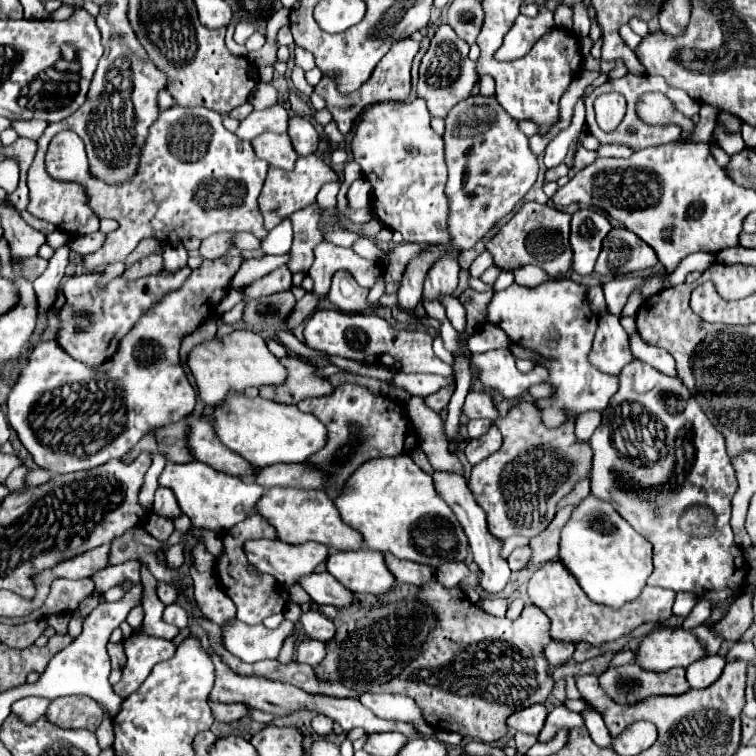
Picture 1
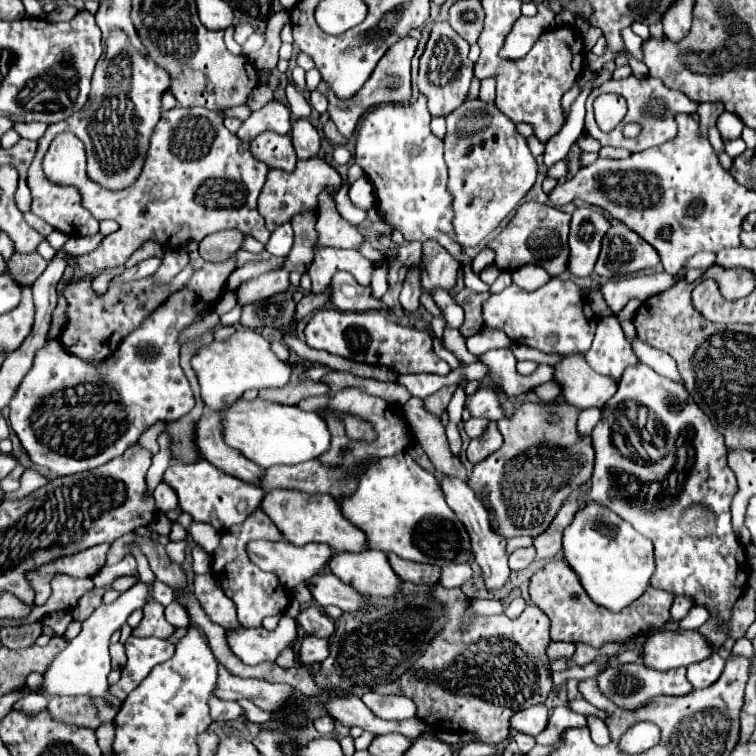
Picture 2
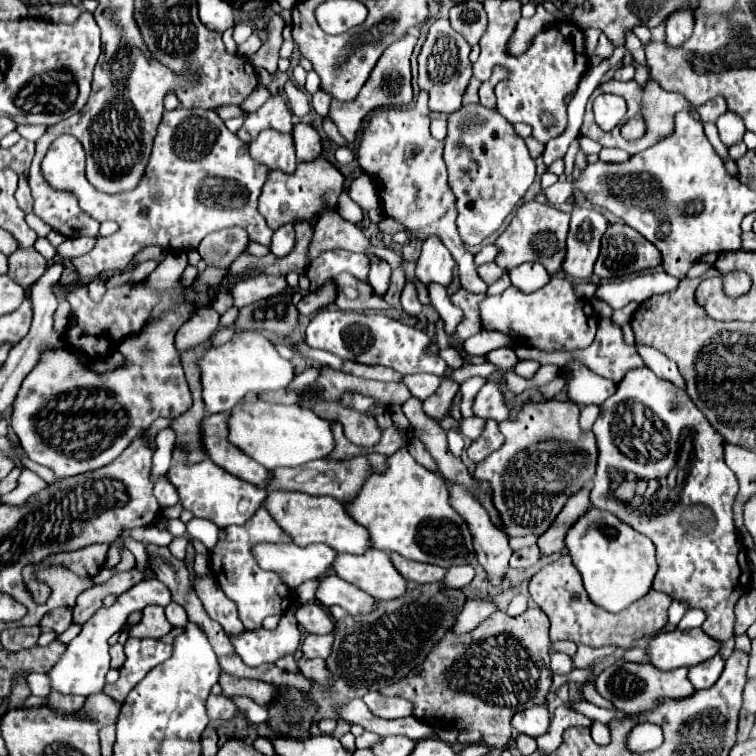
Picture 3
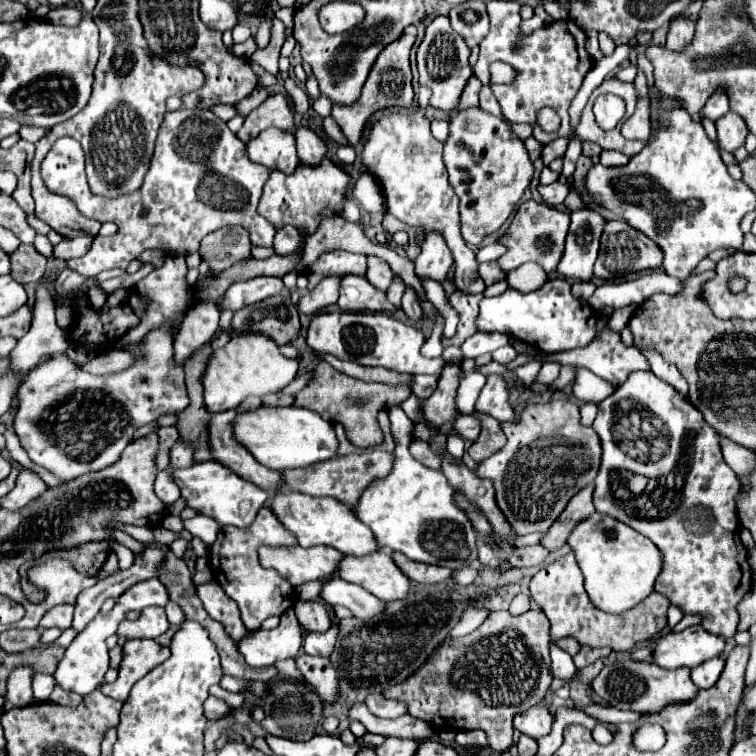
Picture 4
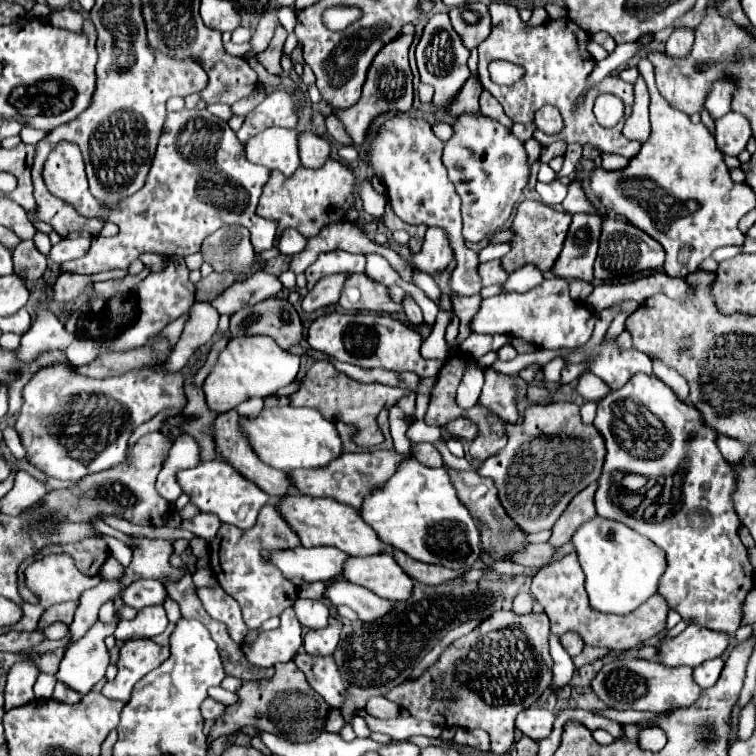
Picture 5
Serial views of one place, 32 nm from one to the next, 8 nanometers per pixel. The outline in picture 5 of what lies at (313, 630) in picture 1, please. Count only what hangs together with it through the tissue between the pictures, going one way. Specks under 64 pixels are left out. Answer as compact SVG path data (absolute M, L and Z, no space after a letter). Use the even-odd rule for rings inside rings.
M298 598L294 602L294 612L296 618L300 620L302 626L316 630L316 628L324 628L328 622L328 606L322 600L310 600L310 598Z

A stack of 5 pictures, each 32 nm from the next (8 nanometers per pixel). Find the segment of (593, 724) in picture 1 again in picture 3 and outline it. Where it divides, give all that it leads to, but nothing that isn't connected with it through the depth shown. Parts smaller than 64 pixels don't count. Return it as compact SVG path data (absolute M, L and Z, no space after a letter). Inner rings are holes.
M594 722L592 726L592 738L596 744L608 744L610 742L610 730L602 722Z

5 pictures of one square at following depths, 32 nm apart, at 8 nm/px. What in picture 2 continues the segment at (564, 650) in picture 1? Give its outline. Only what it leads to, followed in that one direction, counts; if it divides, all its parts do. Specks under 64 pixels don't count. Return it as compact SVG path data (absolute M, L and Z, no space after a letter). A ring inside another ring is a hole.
M550 642L550 646L548 646L548 656L550 656L550 660L554 660L554 658L558 658L558 656L572 658L574 650L576 650L576 644L572 644L572 642Z

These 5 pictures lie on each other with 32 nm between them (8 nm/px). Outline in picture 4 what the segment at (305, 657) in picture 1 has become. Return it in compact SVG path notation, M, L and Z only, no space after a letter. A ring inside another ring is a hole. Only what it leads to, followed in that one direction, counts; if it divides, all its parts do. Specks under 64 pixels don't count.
M332 622L332 626L326 632L308 632L306 634L304 652L312 654L312 656L330 656L336 640L338 640L338 624Z

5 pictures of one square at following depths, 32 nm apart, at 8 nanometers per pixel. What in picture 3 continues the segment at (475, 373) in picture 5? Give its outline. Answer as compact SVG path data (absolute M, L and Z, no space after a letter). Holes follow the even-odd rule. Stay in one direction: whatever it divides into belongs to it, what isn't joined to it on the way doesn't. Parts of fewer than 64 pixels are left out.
M475 376L468 378L467 380L465 380L460 384L459 389L462 393L460 409L462 417L468 418L470 416L473 416L472 411L473 400L485 383L486 383L485 378Z

